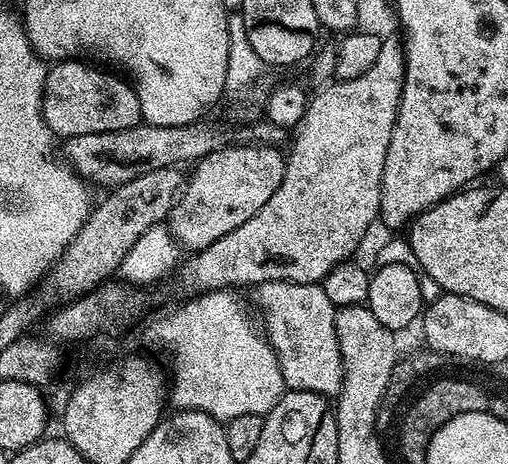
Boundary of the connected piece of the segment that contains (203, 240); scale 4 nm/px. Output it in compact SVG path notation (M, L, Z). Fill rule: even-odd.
M224 146L219 152L211 152L192 167L193 175L188 175L183 189L177 195L167 219L167 229L173 235L178 247L196 252L215 244L219 236L235 232L239 224L247 224L279 188L285 171L285 154L276 146Z

